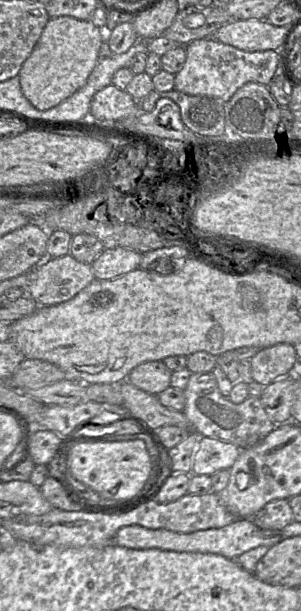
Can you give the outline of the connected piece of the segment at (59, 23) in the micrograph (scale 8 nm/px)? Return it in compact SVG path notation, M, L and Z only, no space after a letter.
M71 16L50 18L18 74L25 97L38 110L51 109L85 85L101 57L105 31L90 20Z

